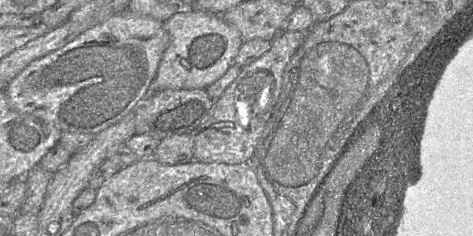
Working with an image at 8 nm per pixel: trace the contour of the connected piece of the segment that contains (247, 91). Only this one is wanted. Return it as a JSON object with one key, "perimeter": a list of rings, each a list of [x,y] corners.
{"perimeter":[[[306,31],[278,33],[270,49],[255,62],[241,67],[237,78],[216,100],[199,126],[191,134],[194,141],[194,160],[203,163],[240,164],[250,162],[281,92],[286,65],[303,45]]]}

